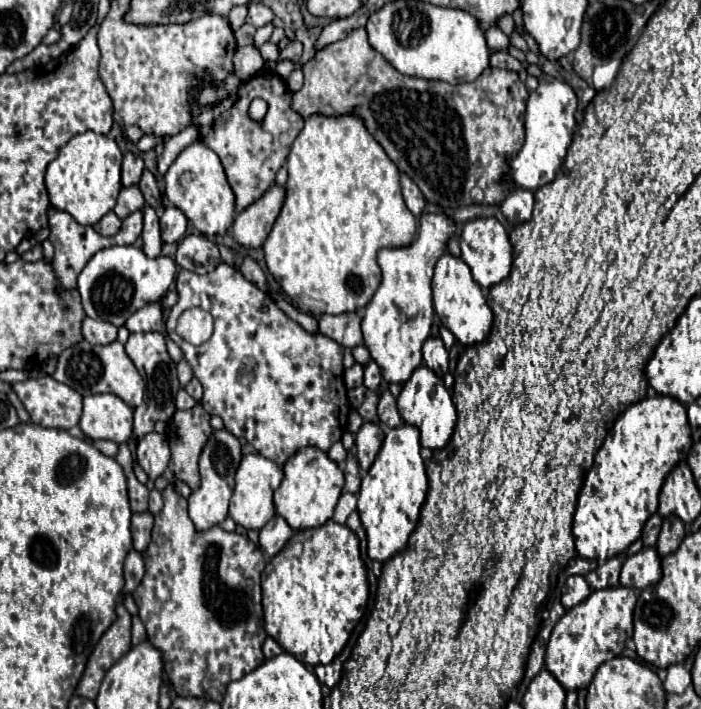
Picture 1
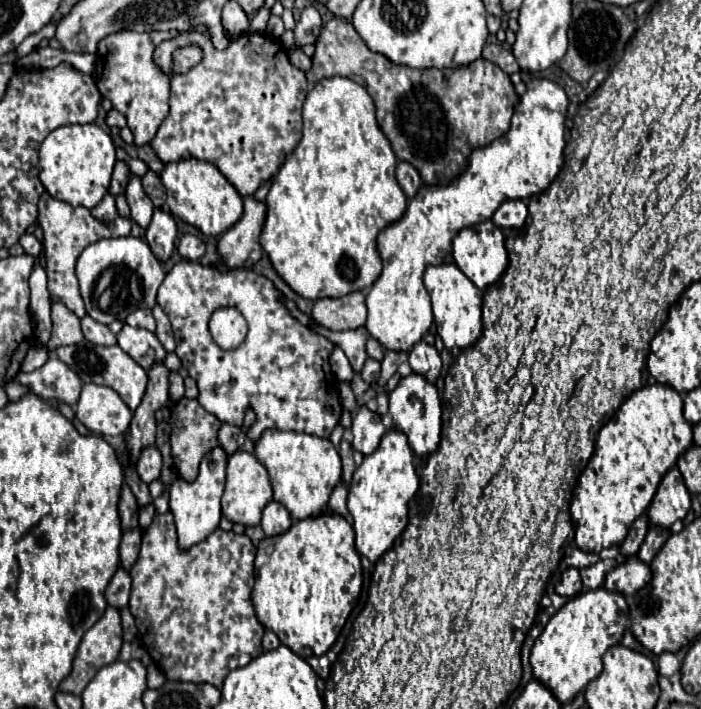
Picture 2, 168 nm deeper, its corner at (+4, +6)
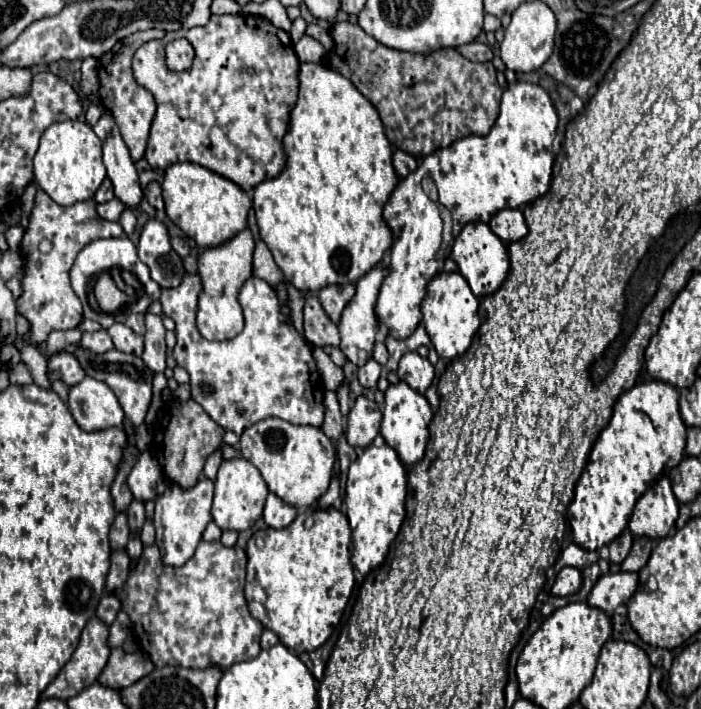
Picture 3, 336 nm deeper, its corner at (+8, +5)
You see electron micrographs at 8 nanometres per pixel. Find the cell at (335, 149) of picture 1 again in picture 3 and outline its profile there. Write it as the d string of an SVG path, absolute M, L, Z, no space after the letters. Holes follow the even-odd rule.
M300 64L300 94L298 94L298 102L292 110L292 118L290 118L290 132L284 136L284 150L286 150L286 168L282 170L280 176L272 178L272 180L264 180L260 182L260 186L254 188L254 210L256 210L256 220L258 220L258 228L260 228L260 238L266 242L266 246L270 248L278 268L282 270L284 278L298 290L302 292L318 292L324 286L334 286L334 284L356 284L366 272L370 272L372 268L376 268L386 250L392 246L392 232L388 230L384 218L382 218L382 208L386 206L392 190L398 184L398 176L392 168L392 146L384 134L384 126L380 122L380 116L376 112L376 108L356 90L356 86L344 78L342 74L336 74L332 70L328 70L322 64Z

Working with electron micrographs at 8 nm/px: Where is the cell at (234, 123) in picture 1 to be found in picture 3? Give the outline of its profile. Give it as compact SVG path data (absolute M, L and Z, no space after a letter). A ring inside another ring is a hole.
M212 16L208 26L182 30L182 36L190 40L196 50L194 64L186 72L170 72L164 64L164 46L180 38L180 32L168 32L162 40L150 40L134 54L134 78L148 88L156 98L156 116L152 122L146 160L154 170L164 170L174 162L200 164L234 184L244 192L250 192L260 182L276 178L286 166L286 154L282 140L290 128L290 114L298 98L298 68L292 40L288 32L272 26L260 16Z

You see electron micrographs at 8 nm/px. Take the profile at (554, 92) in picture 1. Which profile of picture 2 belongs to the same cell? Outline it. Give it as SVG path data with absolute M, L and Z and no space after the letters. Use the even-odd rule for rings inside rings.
M532 79L526 87L528 87L526 93L520 97L520 103L516 103L514 107L508 133L494 139L486 147L474 149L468 157L468 165L464 167L464 173L460 173L460 177L456 177L450 185L420 185L418 193L408 201L404 215L380 231L378 251L382 255L384 269L380 277L374 281L370 293L366 295L366 307L368 307L366 329L370 331L372 337L376 337L382 343L384 349L410 351L412 345L418 343L422 335L432 327L430 295L422 283L422 277L428 265L440 265L444 261L444 257L452 249L452 239L458 235L458 231L490 219L492 213L506 199L528 199L532 195L546 191L550 183L556 179L556 175L560 173L564 163L562 151L566 145L564 119L566 119L568 97L558 83L548 79Z

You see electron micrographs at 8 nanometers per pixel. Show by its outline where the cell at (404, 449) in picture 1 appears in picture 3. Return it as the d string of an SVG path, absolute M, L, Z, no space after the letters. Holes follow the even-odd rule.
M388 444L382 448L368 446L350 464L346 482L346 516L352 528L352 564L364 576L368 570L380 566L388 556L392 538L396 538L404 522L404 502L406 502L406 470L394 448Z

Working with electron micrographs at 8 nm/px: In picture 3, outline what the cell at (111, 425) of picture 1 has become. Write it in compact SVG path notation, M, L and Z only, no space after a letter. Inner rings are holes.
M84 378L80 384L70 388L68 406L70 406L70 412L76 420L76 424L86 432L98 432L98 430L106 430L106 428L120 428L124 424L124 410L118 404L118 398L114 396L114 392L104 382L96 382L94 378Z

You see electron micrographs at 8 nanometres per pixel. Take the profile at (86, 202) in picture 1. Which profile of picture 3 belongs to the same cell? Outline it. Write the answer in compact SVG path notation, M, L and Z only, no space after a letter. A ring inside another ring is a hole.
M66 120L46 128L34 156L34 176L36 184L60 206L72 206L74 202L94 198L106 178L106 168L102 162L102 142L92 126L84 120Z

